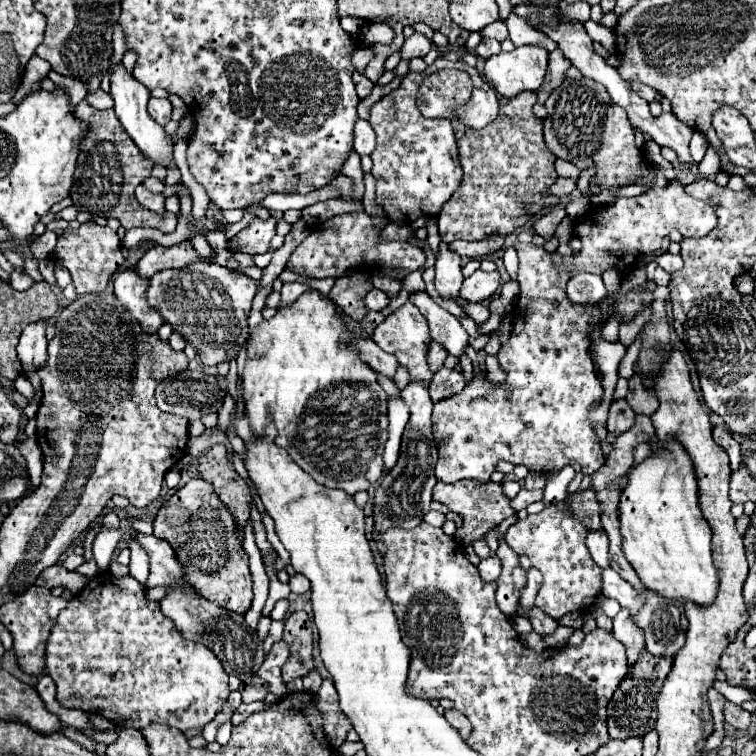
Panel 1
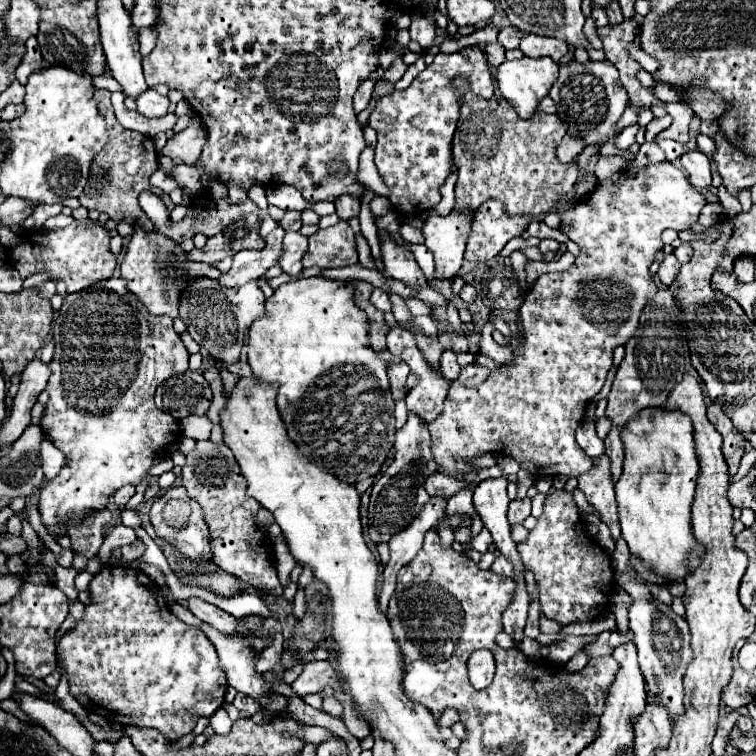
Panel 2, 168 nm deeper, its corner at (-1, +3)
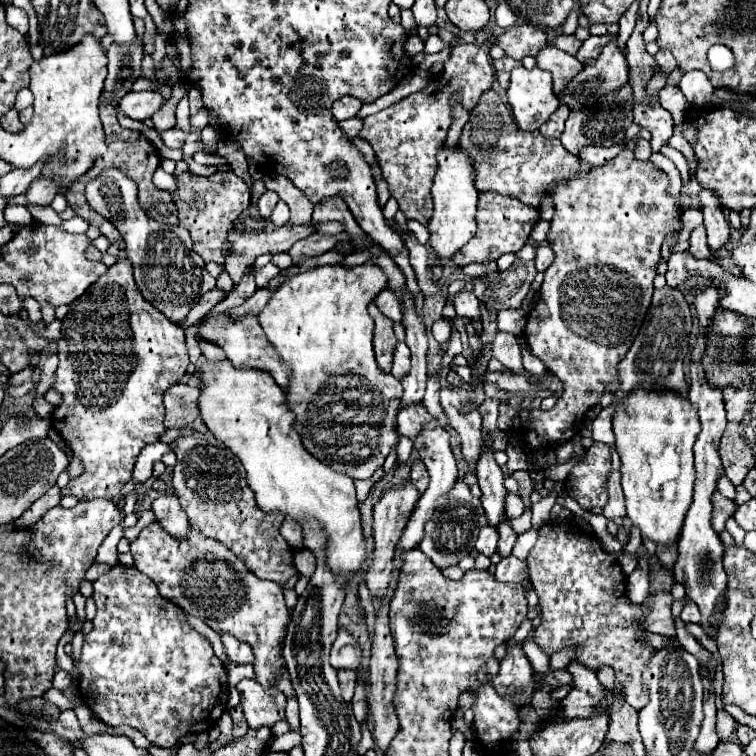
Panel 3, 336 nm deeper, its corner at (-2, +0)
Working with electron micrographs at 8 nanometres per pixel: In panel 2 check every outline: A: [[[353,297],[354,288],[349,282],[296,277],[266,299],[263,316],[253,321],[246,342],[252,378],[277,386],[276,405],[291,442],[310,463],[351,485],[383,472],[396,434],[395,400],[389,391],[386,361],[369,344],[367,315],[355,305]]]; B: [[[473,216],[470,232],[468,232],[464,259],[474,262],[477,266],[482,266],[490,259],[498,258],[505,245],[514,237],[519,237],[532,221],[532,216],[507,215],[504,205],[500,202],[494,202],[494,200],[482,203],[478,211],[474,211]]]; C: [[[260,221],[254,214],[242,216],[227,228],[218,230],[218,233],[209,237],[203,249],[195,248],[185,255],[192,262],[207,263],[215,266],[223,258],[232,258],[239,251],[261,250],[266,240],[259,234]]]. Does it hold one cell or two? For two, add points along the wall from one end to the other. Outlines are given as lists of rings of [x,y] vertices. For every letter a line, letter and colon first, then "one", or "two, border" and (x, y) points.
A: one
B: one
C: one

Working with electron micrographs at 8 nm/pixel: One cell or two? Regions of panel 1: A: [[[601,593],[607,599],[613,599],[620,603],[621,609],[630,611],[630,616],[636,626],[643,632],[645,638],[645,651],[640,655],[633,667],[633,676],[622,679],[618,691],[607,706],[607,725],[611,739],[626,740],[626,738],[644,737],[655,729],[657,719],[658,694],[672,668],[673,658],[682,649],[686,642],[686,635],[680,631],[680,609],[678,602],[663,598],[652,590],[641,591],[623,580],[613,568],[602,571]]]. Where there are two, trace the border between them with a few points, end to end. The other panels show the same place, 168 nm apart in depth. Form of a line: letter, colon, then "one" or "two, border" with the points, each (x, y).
A: two, border (645, 651), (647, 650), (656, 657), (666, 656), (672, 659)

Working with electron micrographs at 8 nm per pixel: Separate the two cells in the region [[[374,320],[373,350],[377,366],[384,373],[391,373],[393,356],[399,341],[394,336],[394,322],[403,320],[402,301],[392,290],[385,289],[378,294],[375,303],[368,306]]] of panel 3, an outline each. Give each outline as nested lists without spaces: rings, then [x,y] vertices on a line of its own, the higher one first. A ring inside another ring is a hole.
[[[382,290],[382,292],[378,294],[378,297],[376,297],[375,305],[378,310],[390,318],[390,320],[394,322],[403,320],[402,301],[392,290]]]
[[[375,303],[368,306],[370,316],[374,320],[373,350],[377,366],[384,373],[391,373],[393,356],[399,341],[394,336],[394,321],[382,314]]]

